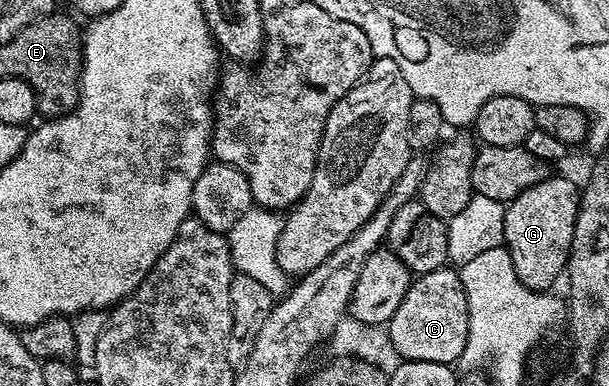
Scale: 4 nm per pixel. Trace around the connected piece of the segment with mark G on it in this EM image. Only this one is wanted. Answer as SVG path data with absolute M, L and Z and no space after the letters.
M552 174L537 185L525 189L506 204L503 246L511 258L511 267L521 285L534 291L552 290L555 282L567 270L567 258L573 245L575 222L579 212L580 188L571 179Z

